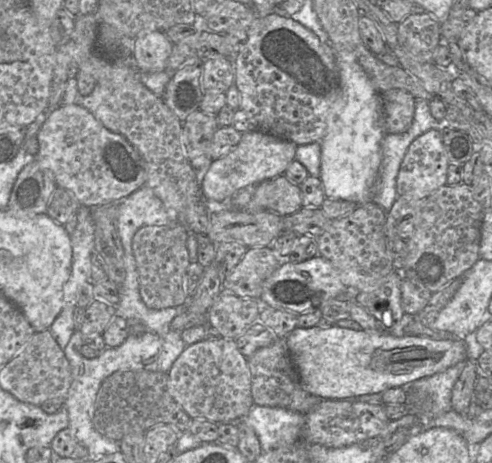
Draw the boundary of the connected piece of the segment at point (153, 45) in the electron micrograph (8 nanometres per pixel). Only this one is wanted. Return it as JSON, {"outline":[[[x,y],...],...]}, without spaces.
{"outline":[[[151,31],[135,38],[133,60],[140,73],[166,70],[173,43],[161,31]]]}

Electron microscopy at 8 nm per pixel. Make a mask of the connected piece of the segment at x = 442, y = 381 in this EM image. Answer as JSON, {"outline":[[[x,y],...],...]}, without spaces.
{"outline":[[[465,361],[436,373],[432,376],[421,378],[408,386],[418,391],[425,391],[432,400],[431,417],[445,414],[452,410],[452,390],[465,367]]]}

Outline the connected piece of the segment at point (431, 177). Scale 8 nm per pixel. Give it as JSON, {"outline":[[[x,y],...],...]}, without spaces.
{"outline":[[[430,129],[410,144],[400,165],[396,179],[398,196],[411,200],[422,200],[447,184],[449,162],[443,147],[441,133]]]}

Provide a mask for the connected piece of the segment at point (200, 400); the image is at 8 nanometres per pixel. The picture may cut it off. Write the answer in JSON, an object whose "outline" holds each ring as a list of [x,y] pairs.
{"outline":[[[235,339],[202,340],[188,345],[167,373],[167,389],[192,419],[238,426],[254,405],[250,372]]]}

